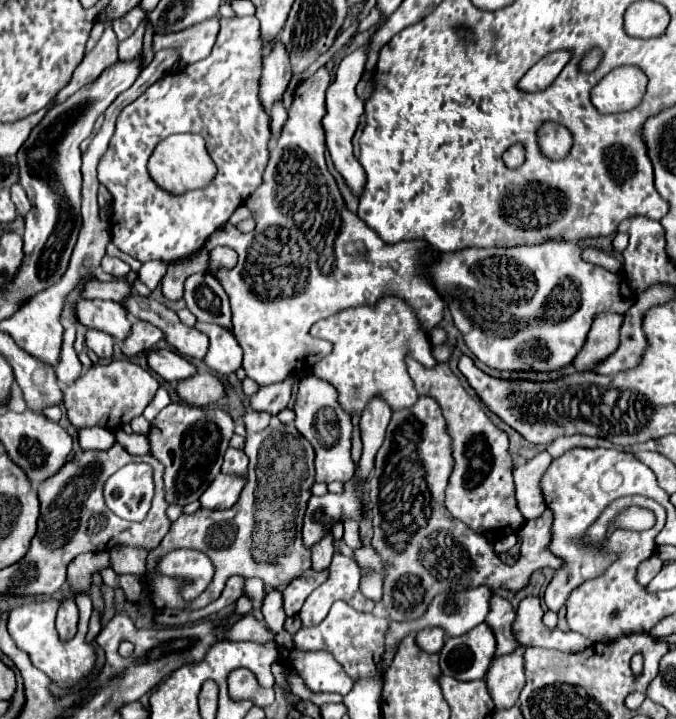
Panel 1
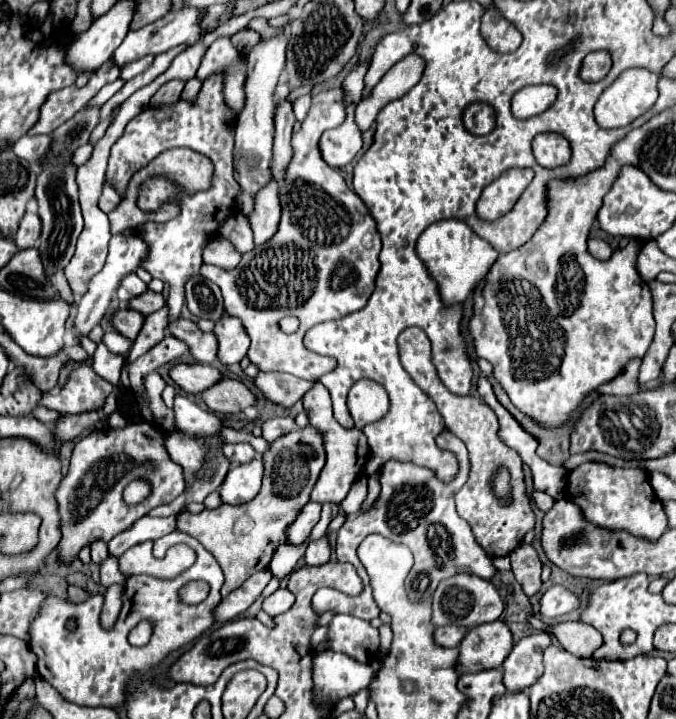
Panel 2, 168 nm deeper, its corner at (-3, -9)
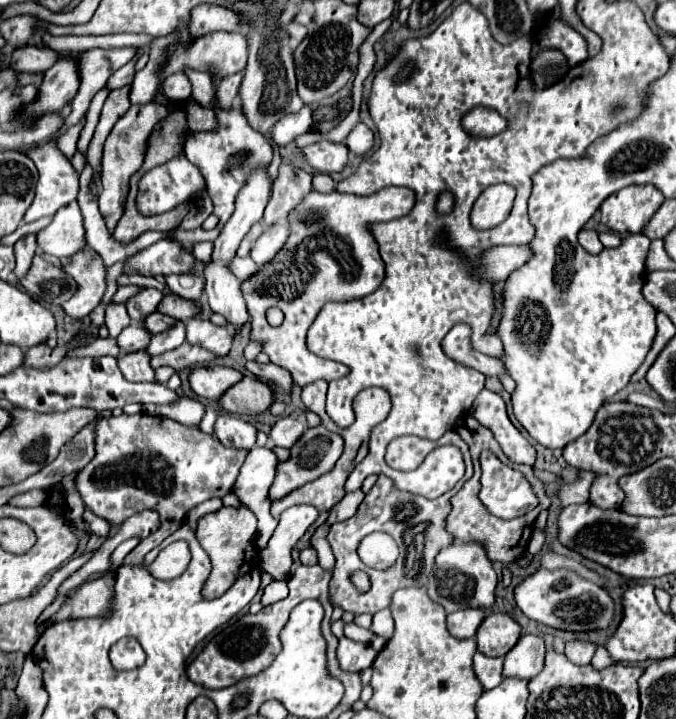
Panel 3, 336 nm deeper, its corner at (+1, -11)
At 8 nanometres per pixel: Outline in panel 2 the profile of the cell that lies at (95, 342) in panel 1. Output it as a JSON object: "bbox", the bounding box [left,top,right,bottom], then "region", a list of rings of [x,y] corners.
{"bbox":[100,314,134,355],"region":[[[112,314],[106,316],[106,319],[100,323],[100,325],[105,330],[104,333],[104,343],[108,345],[108,349],[112,351],[112,353],[118,353],[118,355],[128,355],[128,351],[130,351],[130,347],[134,345],[128,337],[124,337],[122,333],[118,333],[116,329],[114,329],[110,323]]]}

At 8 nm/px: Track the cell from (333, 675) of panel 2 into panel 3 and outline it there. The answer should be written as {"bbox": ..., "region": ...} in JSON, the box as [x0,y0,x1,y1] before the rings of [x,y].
{"bbox":[338,637,374,671],"region":[[[342,637],[338,641],[338,663],[344,667],[344,671],[364,671],[374,663],[374,649],[370,645],[362,645],[356,641],[350,641]]]}

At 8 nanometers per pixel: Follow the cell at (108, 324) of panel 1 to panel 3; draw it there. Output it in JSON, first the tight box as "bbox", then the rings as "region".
{"bbox":[142,311,174,333],"region":[[[156,311],[154,315],[148,315],[148,317],[142,321],[142,325],[146,325],[146,331],[150,331],[150,333],[166,331],[172,323],[174,323],[174,319],[172,319],[172,317],[162,315],[162,313],[158,313],[158,311]]]}

